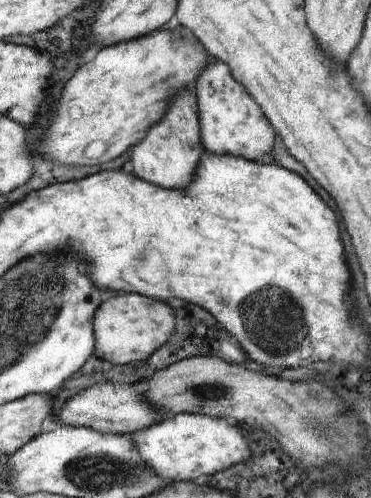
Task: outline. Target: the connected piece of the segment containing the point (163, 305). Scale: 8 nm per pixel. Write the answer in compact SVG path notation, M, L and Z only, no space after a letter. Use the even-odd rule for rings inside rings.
M140 293L110 297L97 314L98 354L112 362L132 364L148 360L176 334L176 310L168 302L152 300Z

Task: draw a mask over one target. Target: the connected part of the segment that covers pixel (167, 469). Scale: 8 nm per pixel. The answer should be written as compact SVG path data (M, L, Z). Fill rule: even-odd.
M176 414L132 436L145 459L172 482L193 481L202 474L218 474L242 464L250 456L248 440L242 436L242 428L238 424L207 414Z

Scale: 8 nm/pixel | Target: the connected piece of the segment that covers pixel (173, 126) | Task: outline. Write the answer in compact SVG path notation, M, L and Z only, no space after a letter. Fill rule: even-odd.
M185 91L173 102L171 112L165 120L155 125L148 137L133 148L132 160L136 174L148 182L156 182L164 188L188 188L199 177L199 169L208 152L203 141L201 104L194 91Z

